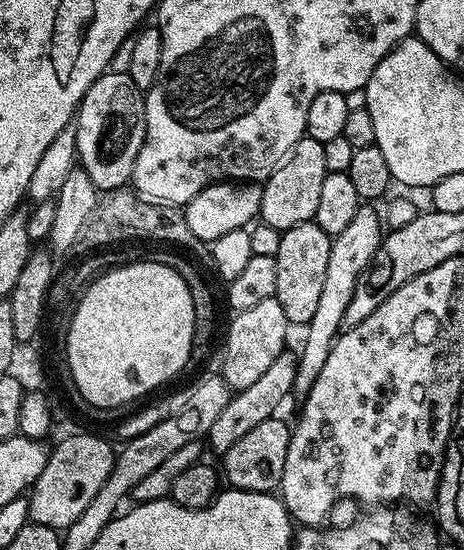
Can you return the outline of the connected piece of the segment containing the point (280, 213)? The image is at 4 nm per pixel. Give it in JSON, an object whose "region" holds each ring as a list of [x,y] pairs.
{"region":[[[302,137],[293,146],[292,153],[264,180],[261,187],[260,222],[282,232],[300,223],[315,220],[315,209],[319,209],[319,189],[326,173],[323,143]]]}

